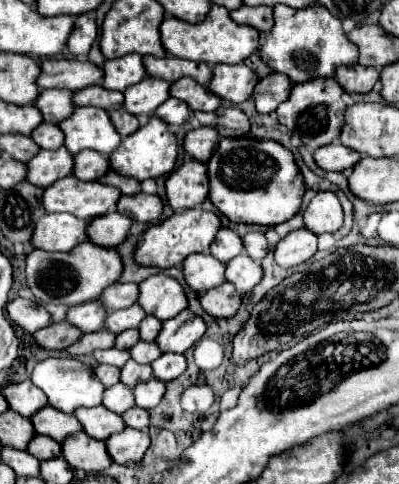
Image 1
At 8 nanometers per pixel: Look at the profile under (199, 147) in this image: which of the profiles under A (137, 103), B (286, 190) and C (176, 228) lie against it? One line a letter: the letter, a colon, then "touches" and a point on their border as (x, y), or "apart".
A: apart
B: touches (214, 150)
C: apart

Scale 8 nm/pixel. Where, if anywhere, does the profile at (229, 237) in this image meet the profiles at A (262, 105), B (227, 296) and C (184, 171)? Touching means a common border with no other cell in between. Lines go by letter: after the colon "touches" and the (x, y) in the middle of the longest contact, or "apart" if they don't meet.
A: apart
B: apart
C: apart

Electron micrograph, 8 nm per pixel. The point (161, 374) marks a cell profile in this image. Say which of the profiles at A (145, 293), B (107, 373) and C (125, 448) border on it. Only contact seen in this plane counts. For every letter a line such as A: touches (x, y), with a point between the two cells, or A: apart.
A: apart
B: apart
C: apart

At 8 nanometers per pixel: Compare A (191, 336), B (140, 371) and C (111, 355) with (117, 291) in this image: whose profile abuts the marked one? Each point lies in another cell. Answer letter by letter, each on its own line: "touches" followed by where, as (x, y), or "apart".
A: apart
B: apart
C: apart

